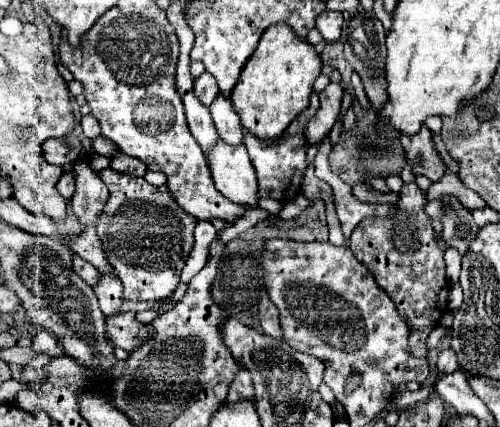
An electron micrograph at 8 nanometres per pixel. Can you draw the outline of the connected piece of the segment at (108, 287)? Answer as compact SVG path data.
M101 276L101 282L95 286L95 294L99 298L99 308L105 318L117 316L123 306L123 286L117 278Z

